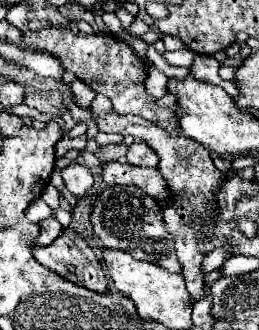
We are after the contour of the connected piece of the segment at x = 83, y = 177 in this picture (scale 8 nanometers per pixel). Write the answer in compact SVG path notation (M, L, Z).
M70 164L66 170L62 170L62 180L64 180L64 186L78 198L84 196L86 190L94 184L90 168L82 164Z

